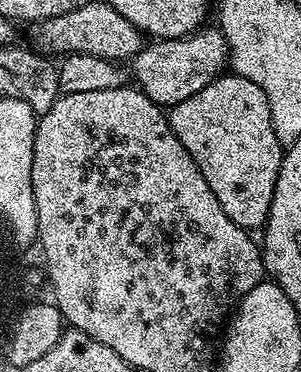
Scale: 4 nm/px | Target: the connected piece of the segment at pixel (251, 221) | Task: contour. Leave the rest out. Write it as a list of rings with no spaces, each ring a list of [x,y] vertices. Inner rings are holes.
[[[224,74],[209,82],[205,90],[197,90],[193,98],[170,105],[169,119],[177,142],[189,150],[189,158],[197,162],[201,178],[209,182],[213,198],[221,202],[221,210],[248,230],[262,229],[267,222],[267,211],[273,202],[277,174],[285,145],[273,130],[269,102],[265,90],[249,78]]]

